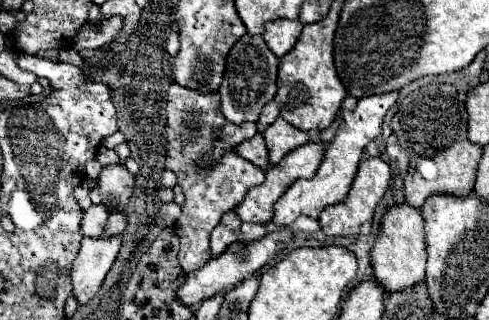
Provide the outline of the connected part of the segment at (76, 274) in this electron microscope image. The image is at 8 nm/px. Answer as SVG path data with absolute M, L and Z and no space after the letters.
M84 238L80 252L72 264L72 296L78 304L90 302L100 290L110 266L116 260L122 238Z

